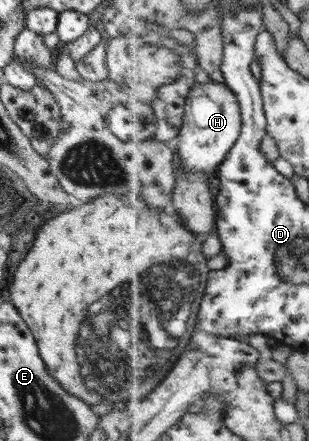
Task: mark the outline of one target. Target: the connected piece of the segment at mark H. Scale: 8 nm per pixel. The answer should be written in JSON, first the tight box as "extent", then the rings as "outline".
{"extent":[174,80,242,174],"outline":[[[212,80],[196,83],[190,89],[184,124],[174,143],[177,163],[186,165],[193,173],[215,174],[237,144],[242,128],[241,103],[228,85]]]}

